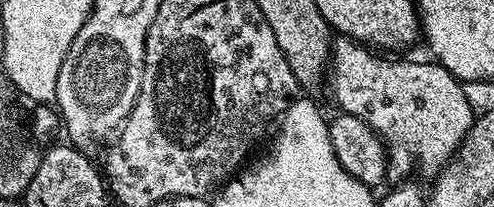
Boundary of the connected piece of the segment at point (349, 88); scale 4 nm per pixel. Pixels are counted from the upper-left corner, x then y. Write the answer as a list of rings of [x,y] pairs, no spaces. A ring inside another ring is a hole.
[[[338,36],[333,42],[331,60],[327,66],[327,85],[333,88],[333,97],[337,100],[337,109],[350,113],[366,121],[381,136],[387,154],[387,177],[390,182],[401,183],[410,176],[413,161],[429,179],[449,164],[451,158],[460,150],[469,129],[473,126],[475,112],[469,97],[465,94],[466,86],[454,77],[453,72],[443,68],[432,59],[426,61],[384,61],[376,57],[359,41]]]

